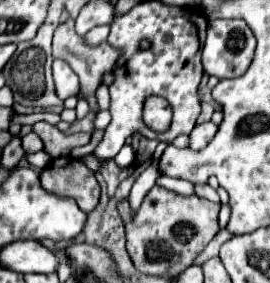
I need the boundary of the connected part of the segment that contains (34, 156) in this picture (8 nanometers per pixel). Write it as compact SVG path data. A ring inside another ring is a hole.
M36 151L36 153L28 153L28 155L26 155L26 161L28 161L32 167L40 167L40 169L44 169L50 159L52 159L52 157L50 157L46 151Z

